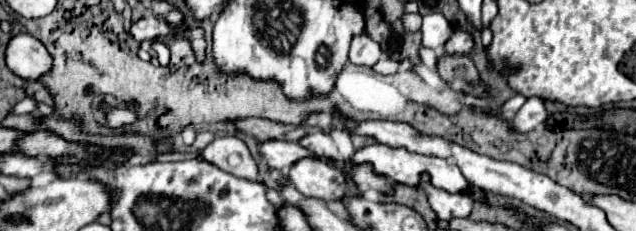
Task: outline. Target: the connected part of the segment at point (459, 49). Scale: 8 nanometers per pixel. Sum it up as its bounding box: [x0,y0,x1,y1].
[443,31,473,55]

